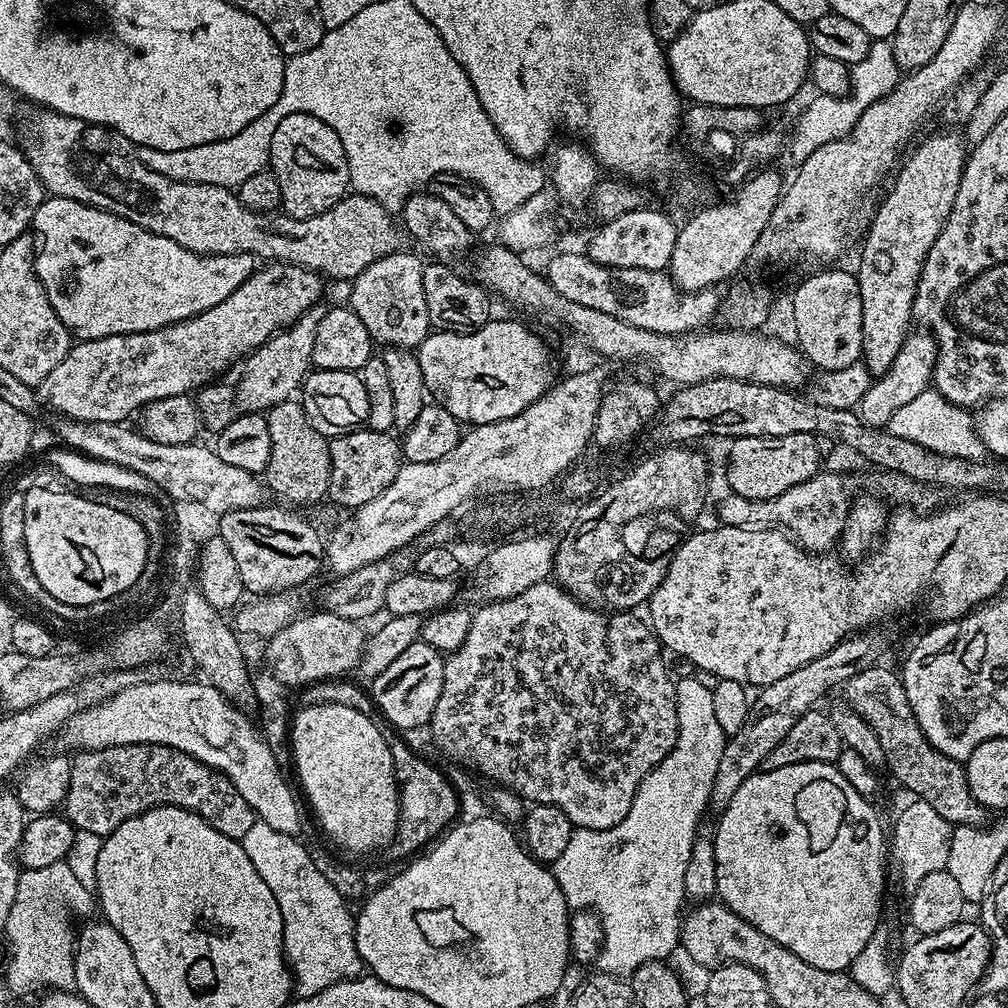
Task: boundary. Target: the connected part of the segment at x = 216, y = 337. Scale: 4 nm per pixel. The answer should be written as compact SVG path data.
M268 262L260 267L253 271L238 290L234 290L234 294L230 294L230 298L188 320L179 320L176 324L168 324L153 332L135 332L73 343L66 358L62 358L62 362L58 362L58 366L54 366L54 370L50 370L50 374L46 374L46 378L39 384L39 399L43 403L45 400L54 411L60 412L56 414L70 420L118 424L127 421L131 412L139 413L152 400L182 396L199 389L219 377L216 375L223 368L230 367L235 360L243 361L277 332L291 328L294 321L302 318L302 314L321 303L320 295L324 292L325 281L320 273L279 262Z

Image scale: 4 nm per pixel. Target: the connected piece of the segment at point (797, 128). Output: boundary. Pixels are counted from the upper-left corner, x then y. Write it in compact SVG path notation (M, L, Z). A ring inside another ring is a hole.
M873 41L869 53L866 54L865 58L862 58L861 62L851 67L850 74L851 90L849 95L845 97L824 93L815 95L814 99L801 112L788 140L788 156L790 154L793 163L799 164L805 161L820 146L847 136L858 118L869 106L883 99L896 88L900 69L897 66L897 60L894 58L891 43L889 41Z

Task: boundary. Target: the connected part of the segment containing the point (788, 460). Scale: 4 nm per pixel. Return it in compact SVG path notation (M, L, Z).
M782 434L762 438L735 438L728 458L726 481L742 498L772 500L776 495L806 482L821 471L822 457L810 434Z

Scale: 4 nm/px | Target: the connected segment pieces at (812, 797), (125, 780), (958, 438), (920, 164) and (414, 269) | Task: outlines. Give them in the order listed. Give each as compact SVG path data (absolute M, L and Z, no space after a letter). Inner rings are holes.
M802 762L794 766L782 766L769 772L755 771L740 785L737 793L730 799L730 804L719 813L720 820L714 827L714 858L718 866L718 886L716 896L731 912L738 914L746 922L750 922L762 934L774 938L786 950L798 954L802 962L810 966L818 966L818 970L842 972L851 969L854 958L862 954L862 946L870 942L870 938L881 927L880 907L884 904L884 860L886 864L886 828L880 825L880 816L872 809L873 801L869 797L858 794L846 778L842 778L840 769L835 763Z
M127 744L113 748L80 750L77 753L77 756L71 757L70 790L62 805L62 815L81 833L89 832L92 836L103 838L118 830L122 822L163 804L190 810L206 822L210 822L210 826L214 826L218 834L226 834L226 838L238 841L246 838L250 826L254 826L258 819L256 812L246 802L246 798L238 794L238 790L223 774L215 772L213 768L206 766L200 760L195 760L182 750L174 750L170 746L161 744Z
M939 390L918 394L918 398L894 410L886 428L898 438L910 438L910 442L918 442L918 446L926 446L926 450L934 450L943 456L967 460L982 460L986 456L984 443L978 438L975 423L969 413L947 400Z
M944 130L937 136L928 136L912 152L912 157L899 165L895 173L896 181L892 189L884 196L884 201L876 208L872 216L872 225L864 236L864 249L860 252L860 293L862 294L862 363L873 377L879 378L890 370L894 358L898 358L898 350L902 350L902 342L910 334L908 323L913 323L912 307L918 290L918 278L922 274L922 266L926 254L930 254L930 246L934 246L934 238L942 234L942 226L946 226L946 218L950 218L950 210L954 206L954 198L958 194L960 179L964 173L966 159L966 140L959 131Z
M401 250L386 258L375 260L362 274L351 281L352 311L362 318L362 326L380 346L394 348L419 348L429 334L428 311L426 310L426 290L422 288L422 274L425 261Z

